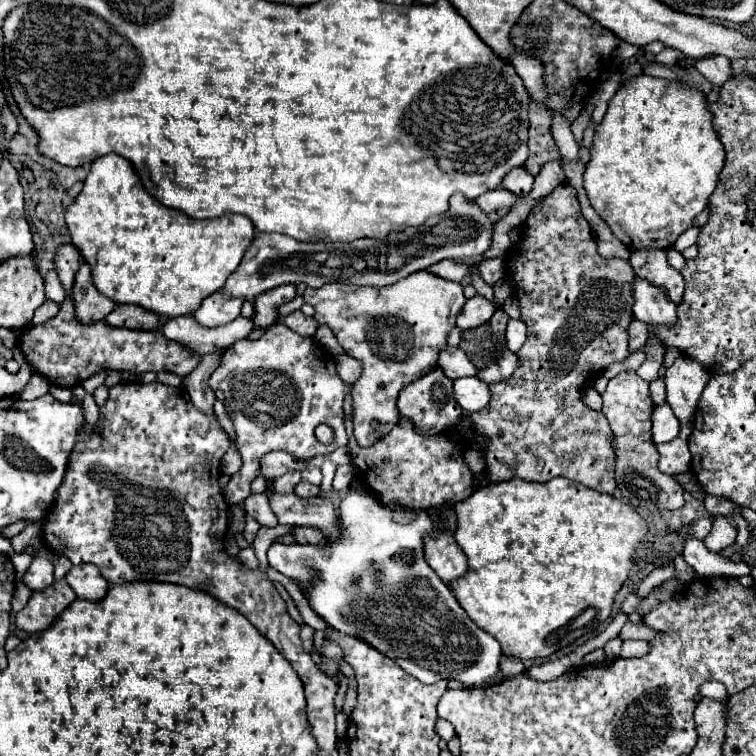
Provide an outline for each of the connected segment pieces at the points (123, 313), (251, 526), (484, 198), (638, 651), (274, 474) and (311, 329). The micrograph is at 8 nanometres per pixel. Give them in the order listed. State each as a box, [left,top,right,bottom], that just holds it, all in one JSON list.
[[106,306,160,330],[242,514,260,545],[476,188,520,212],[618,640,648,658],[260,452,296,480],[284,310,318,336]]

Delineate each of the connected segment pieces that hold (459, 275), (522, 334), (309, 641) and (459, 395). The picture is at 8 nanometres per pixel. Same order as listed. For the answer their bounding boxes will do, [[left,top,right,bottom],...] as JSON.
[[430,260,468,282],[506,318,526,352],[300,624,315,655],[452,376,490,412]]

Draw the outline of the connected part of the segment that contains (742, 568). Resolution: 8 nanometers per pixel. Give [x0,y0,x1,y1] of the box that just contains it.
[684,538,750,578]

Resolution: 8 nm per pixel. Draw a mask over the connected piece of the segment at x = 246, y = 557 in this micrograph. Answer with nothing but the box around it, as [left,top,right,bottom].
[234,547,259,569]

